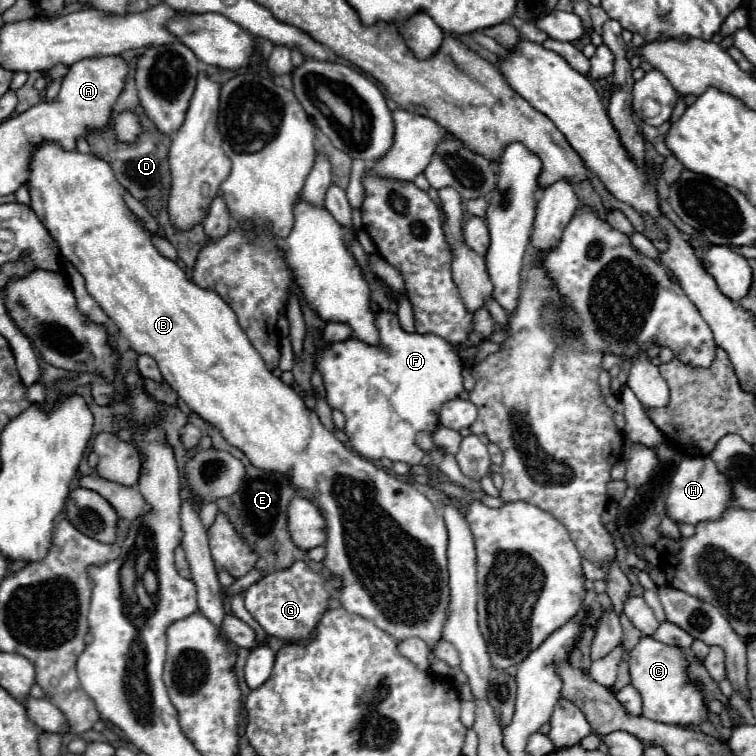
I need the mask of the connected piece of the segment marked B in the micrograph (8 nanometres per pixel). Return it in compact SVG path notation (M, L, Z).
M43 141L31 155L27 191L31 209L57 241L63 259L83 275L89 295L107 317L113 319L131 349L151 355L163 379L187 407L217 427L255 467L285 473L297 489L313 493L327 519L327 555L323 563L329 573L339 575L345 583L339 591L341 605L353 615L371 619L397 641L417 635L433 647L441 637L449 603L447 529L439 509L411 483L391 477L353 449L347 449L321 425L317 413L305 405L299 393L265 367L261 355L239 327L235 311L215 291L201 289L187 279L185 271L175 261L159 255L143 219L125 205L125 189L115 181L115 173L107 161L93 153L81 153L77 149L67 151L55 141Z

